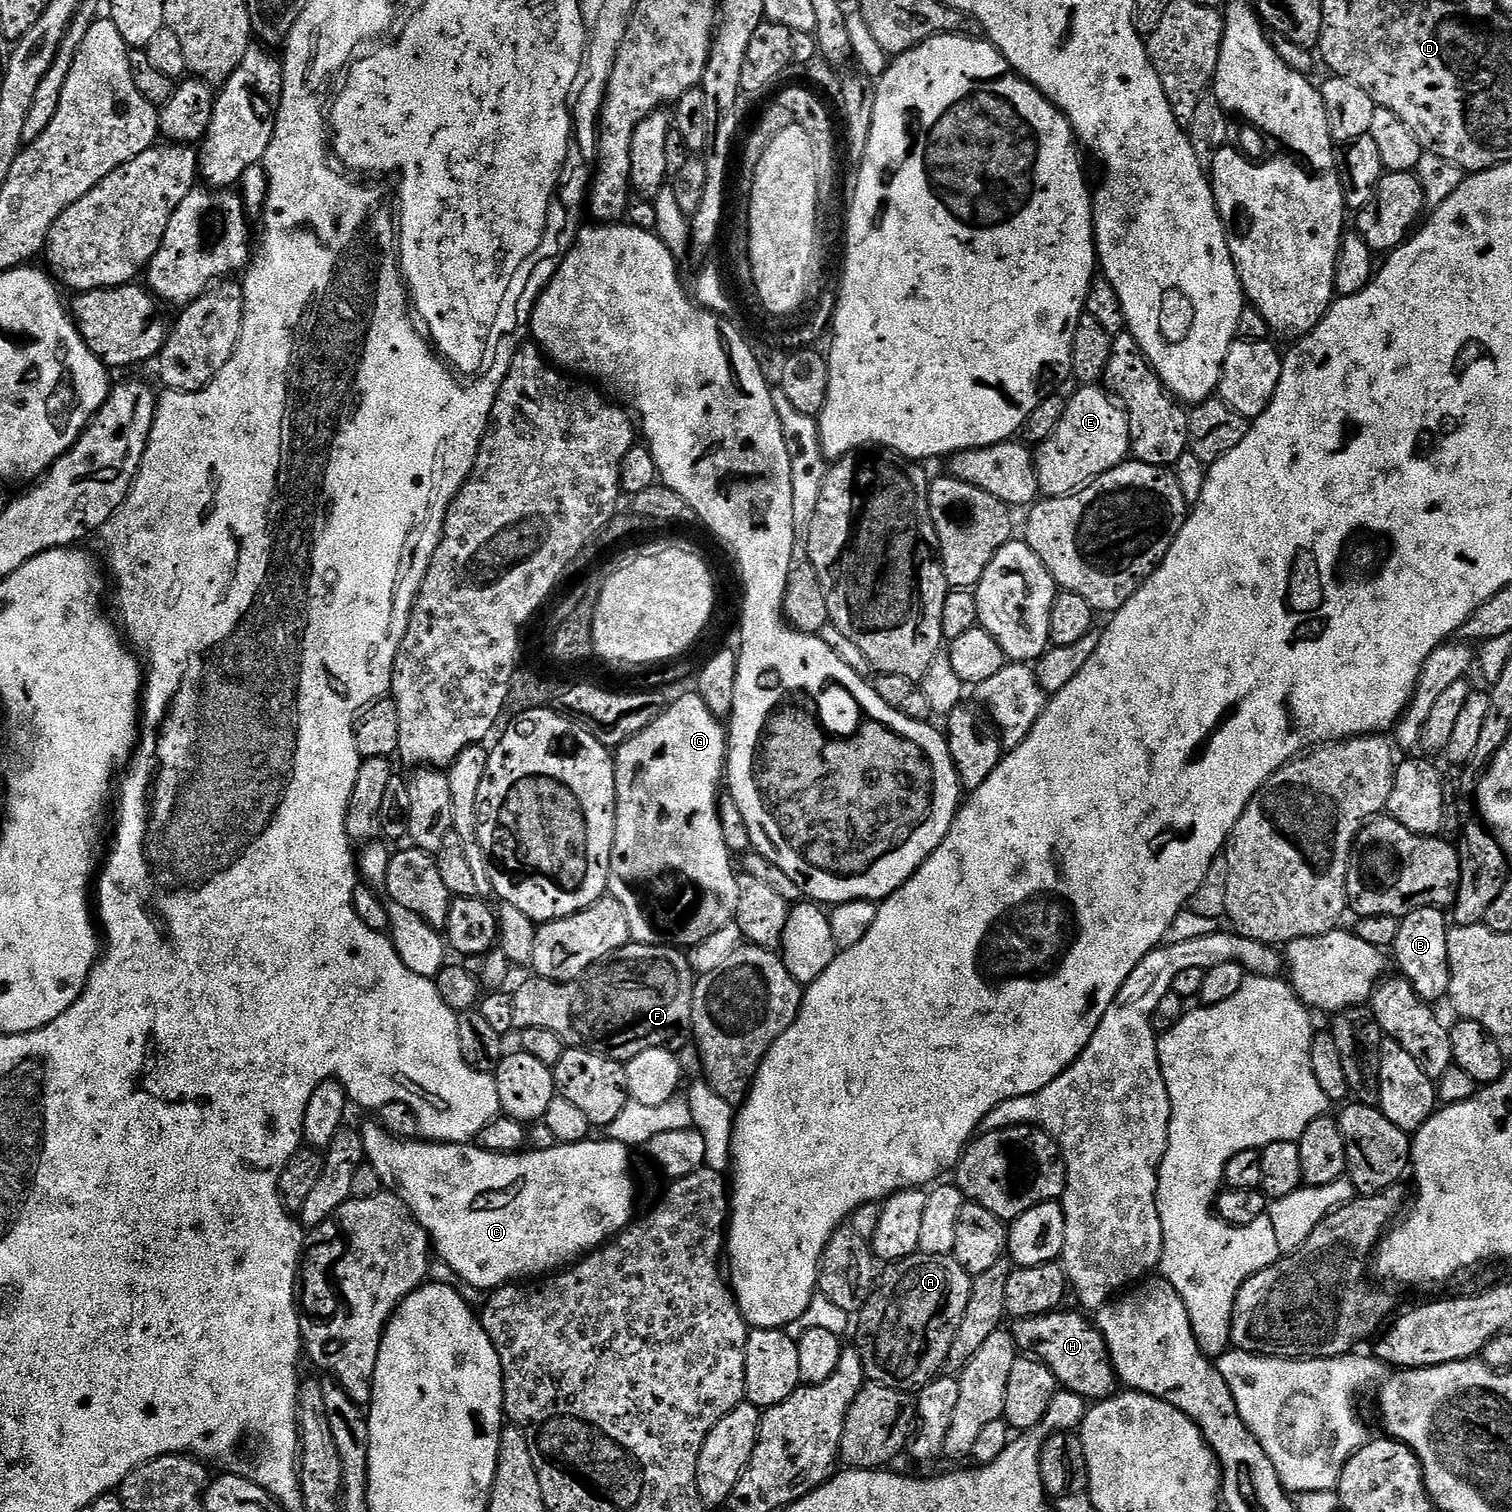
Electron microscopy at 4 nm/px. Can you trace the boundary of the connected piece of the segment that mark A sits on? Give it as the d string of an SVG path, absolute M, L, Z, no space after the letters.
M917 1254L907 1256L887 1265L878 1280L878 1287L866 1305L866 1317L872 1324L872 1348L859 1349L864 1363L864 1375L871 1383L881 1384L890 1390L909 1394L922 1389L941 1375L940 1368L949 1363L958 1326L966 1314L966 1302L970 1302L973 1277L958 1266L951 1256L928 1256Z

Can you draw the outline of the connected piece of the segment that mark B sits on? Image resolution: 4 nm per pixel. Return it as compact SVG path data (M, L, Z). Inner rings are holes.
M1419 908L1399 921L1394 952L1399 975L1411 982L1416 995L1428 1003L1437 1003L1448 995L1450 970L1448 969L1448 930L1450 920L1439 908Z

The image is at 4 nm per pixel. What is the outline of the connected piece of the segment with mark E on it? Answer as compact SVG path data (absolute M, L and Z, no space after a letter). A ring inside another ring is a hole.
M1080 386L1077 392L1067 397L1062 422L1058 422L1058 430L1045 444L1039 445L1034 452L1036 477L1041 493L1045 497L1070 496L1079 492L1086 484L1098 479L1102 474L1114 470L1119 464L1129 459L1132 439L1128 426L1128 413L1103 387Z

